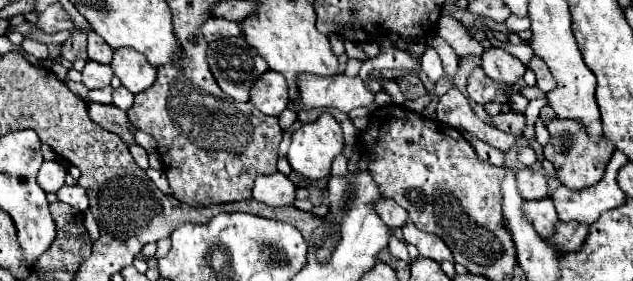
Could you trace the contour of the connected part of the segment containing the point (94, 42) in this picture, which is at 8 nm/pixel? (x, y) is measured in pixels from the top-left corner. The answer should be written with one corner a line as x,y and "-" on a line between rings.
89,31
87,35
89,35
89,45
87,45
89,59
93,59
97,63
109,63
113,57
113,49
95,31

